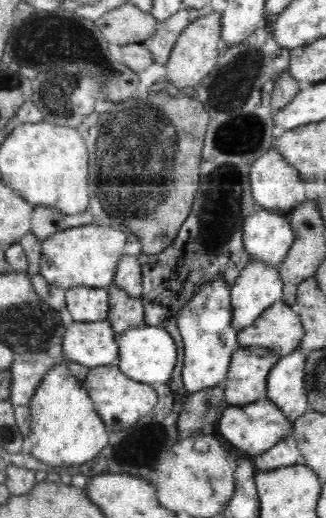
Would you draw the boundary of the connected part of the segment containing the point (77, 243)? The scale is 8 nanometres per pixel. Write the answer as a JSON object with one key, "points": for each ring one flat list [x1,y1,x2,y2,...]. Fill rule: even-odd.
{"points":[[89,224,68,228,42,242,39,275,63,289,111,285,126,242,126,236,110,226]]}

